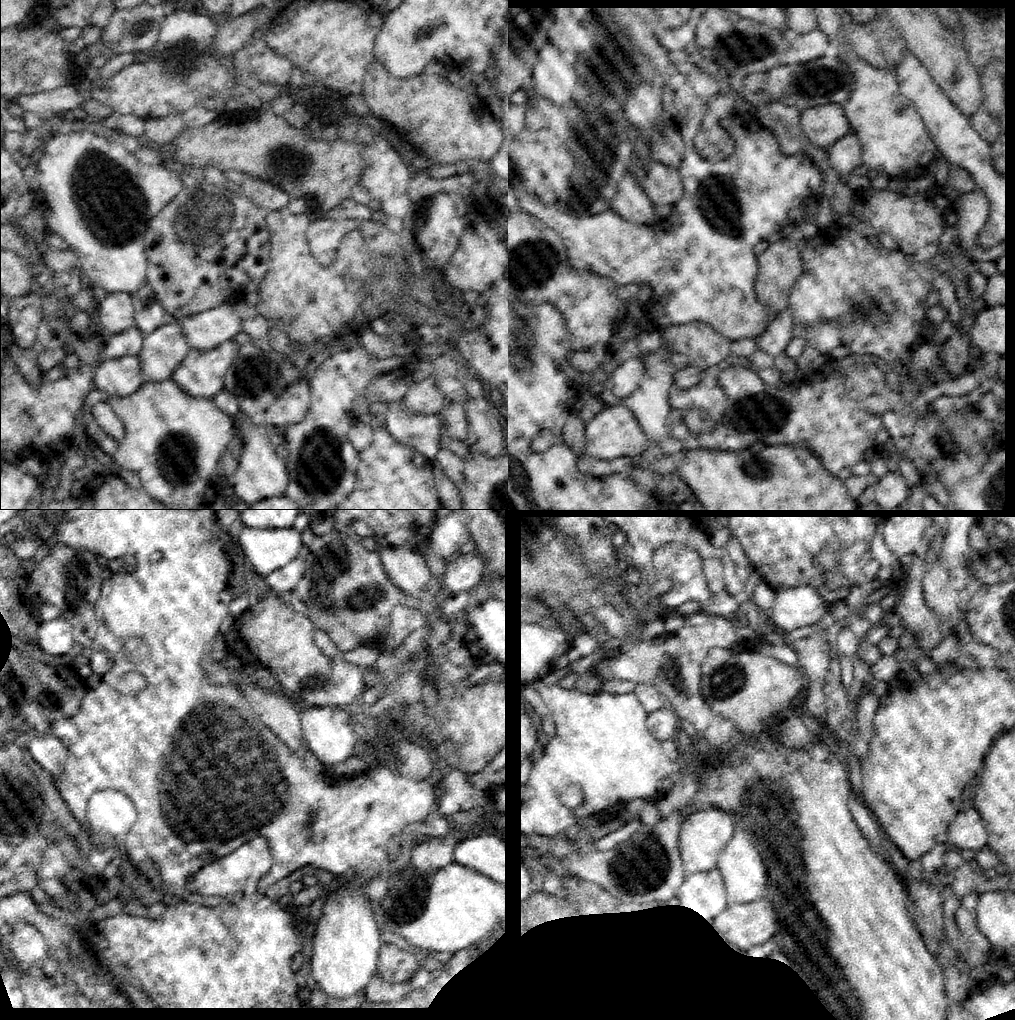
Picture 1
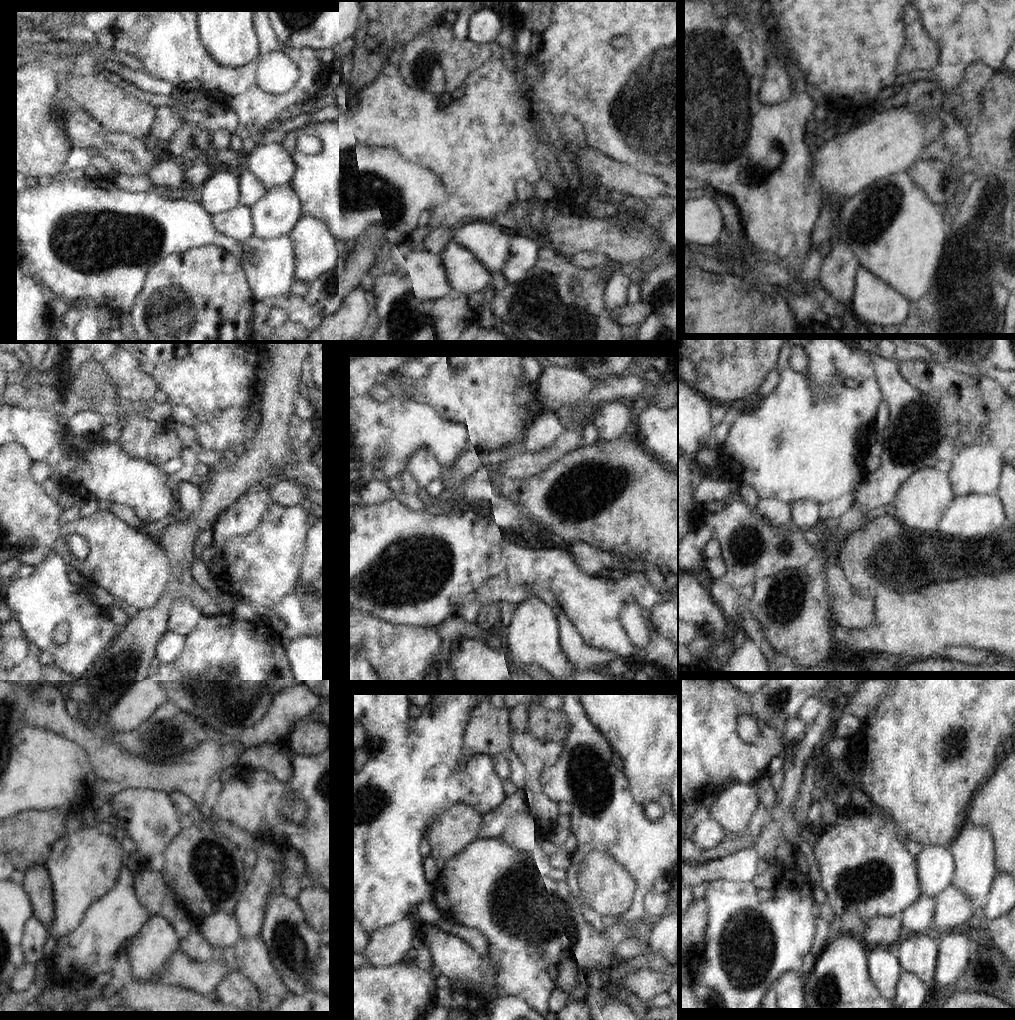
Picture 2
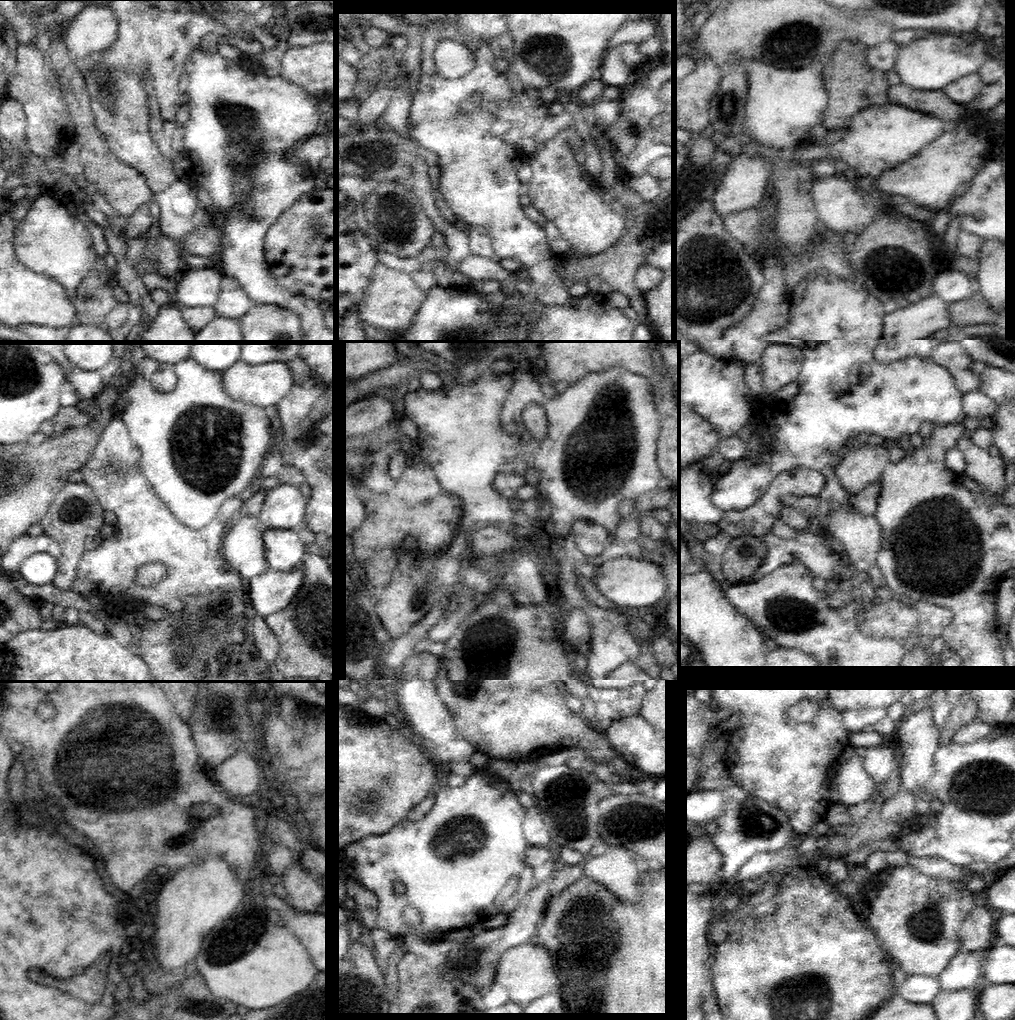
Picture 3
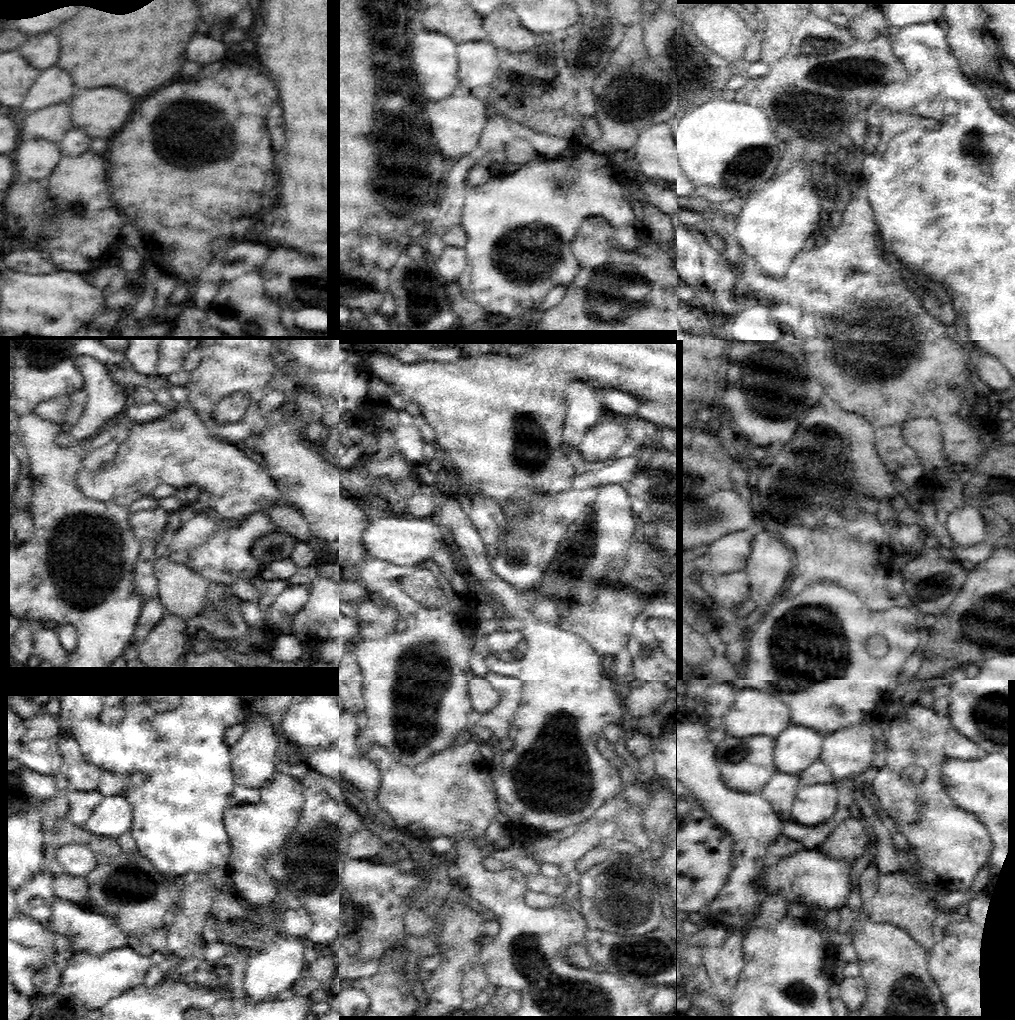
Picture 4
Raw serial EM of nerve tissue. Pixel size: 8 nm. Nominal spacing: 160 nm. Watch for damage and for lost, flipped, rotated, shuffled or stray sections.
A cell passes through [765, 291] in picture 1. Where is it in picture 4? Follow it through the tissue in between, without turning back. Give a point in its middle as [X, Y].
[164, 647]

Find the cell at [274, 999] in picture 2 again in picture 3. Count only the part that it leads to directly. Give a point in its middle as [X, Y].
[976, 310]

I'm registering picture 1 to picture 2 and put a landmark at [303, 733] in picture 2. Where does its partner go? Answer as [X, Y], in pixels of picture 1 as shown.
[655, 183]

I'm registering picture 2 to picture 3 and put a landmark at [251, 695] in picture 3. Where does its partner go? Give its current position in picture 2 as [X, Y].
[620, 247]

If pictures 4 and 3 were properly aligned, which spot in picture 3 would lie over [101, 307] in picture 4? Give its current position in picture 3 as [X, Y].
[898, 827]

